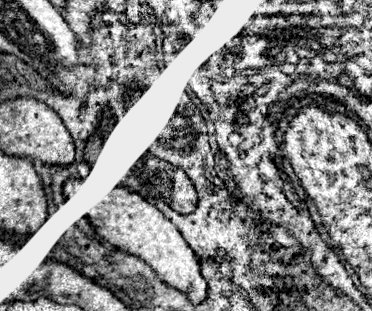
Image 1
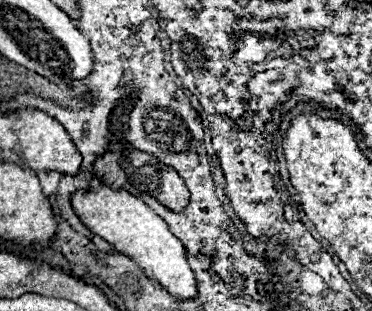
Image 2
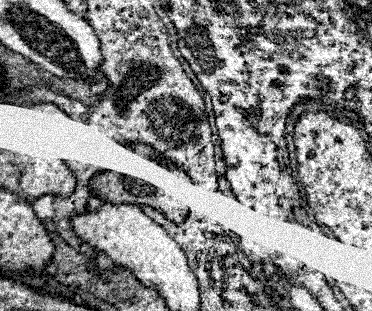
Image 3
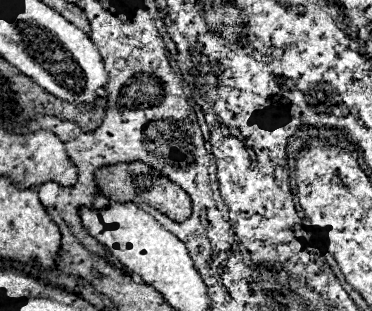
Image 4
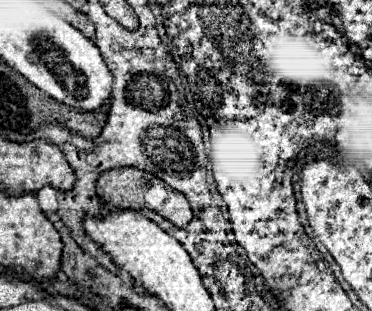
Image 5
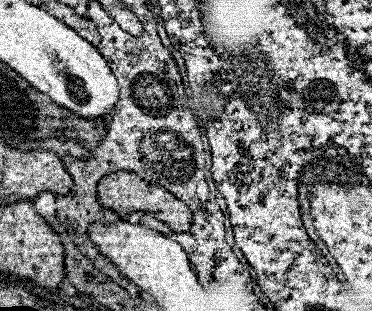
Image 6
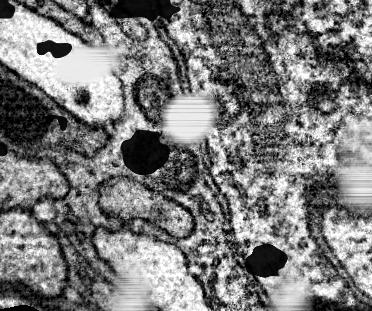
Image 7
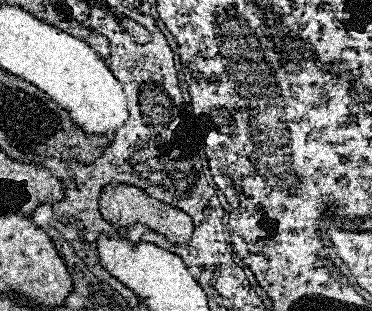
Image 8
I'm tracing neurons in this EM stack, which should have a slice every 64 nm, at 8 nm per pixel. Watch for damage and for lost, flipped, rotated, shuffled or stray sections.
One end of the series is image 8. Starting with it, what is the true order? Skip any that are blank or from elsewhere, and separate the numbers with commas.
8, 7, 6, 5, 4, 3, 2, 1

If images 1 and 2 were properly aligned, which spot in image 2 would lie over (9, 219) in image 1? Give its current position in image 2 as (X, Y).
(15, 223)

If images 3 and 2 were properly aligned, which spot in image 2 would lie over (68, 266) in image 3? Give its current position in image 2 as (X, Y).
(72, 252)

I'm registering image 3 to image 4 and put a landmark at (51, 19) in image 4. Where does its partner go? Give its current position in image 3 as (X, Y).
(53, 11)

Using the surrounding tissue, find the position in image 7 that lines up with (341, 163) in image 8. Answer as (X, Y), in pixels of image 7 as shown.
(341, 163)

